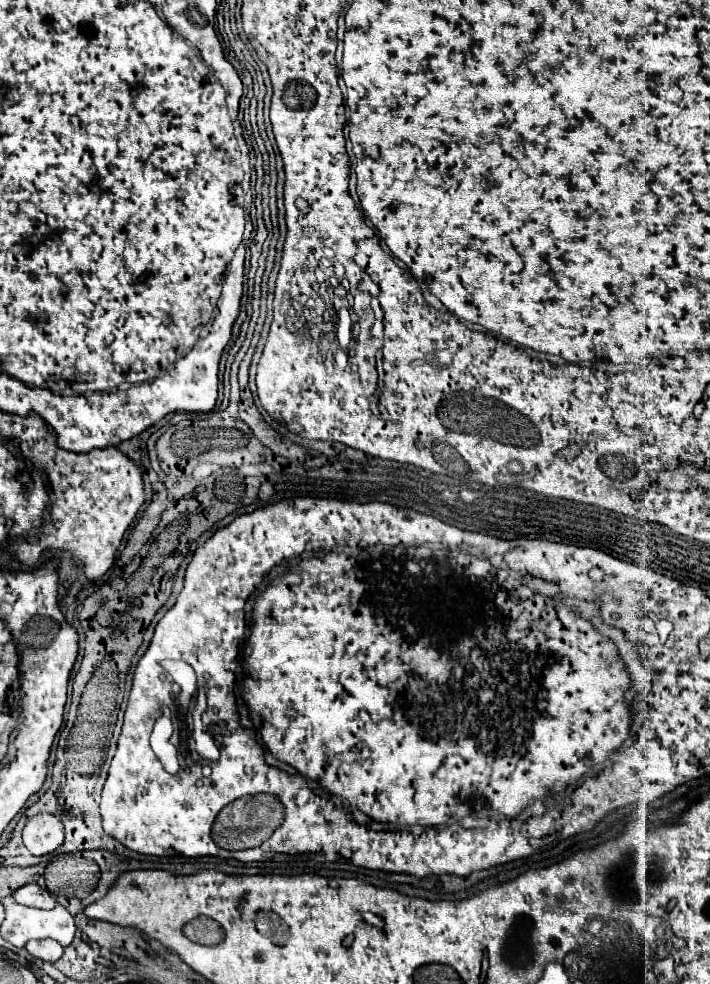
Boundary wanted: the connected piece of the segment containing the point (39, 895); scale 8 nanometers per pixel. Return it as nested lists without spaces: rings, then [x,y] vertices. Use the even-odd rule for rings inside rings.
[[[24,885],[12,897],[16,903],[26,905],[26,907],[48,909],[48,889],[44,889],[40,885]]]

